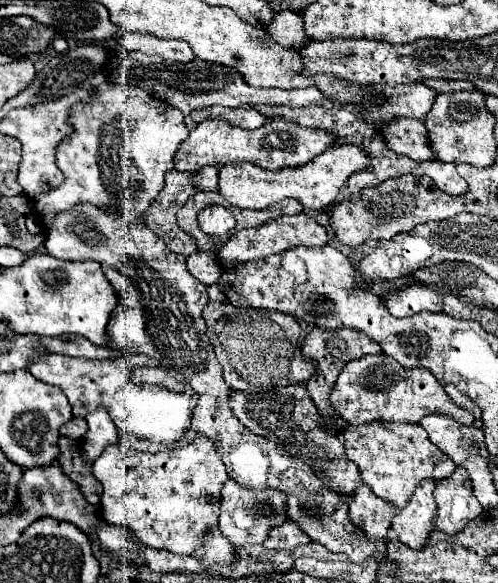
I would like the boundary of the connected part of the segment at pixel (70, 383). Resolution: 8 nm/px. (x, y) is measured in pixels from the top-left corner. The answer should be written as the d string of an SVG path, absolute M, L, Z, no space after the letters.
M37 345L35 347L35 353L33 353L33 357L31 357L31 361L29 361L29 365L27 365L27 371L31 373L31 375L35 375L37 379L41 379L41 381L45 381L45 383L51 383L51 385L55 385L55 387L59 387L65 395L67 395L67 399L69 399L69 403L71 403L71 407L73 407L73 415L75 417L85 417L85 415L89 415L91 411L95 411L95 409L99 409L99 407L105 407L109 413L111 413L111 417L115 419L115 423L117 423L117 427L121 429L121 431L129 431L131 433L131 449L135 449L137 451L145 451L150 453L157 453L159 451L170 451L171 449L175 449L175 443L183 437L183 433L187 431L187 427L191 425L189 421L191 421L191 413L193 413L193 407L195 407L195 403L197 403L197 395L195 395L195 391L191 389L191 385L185 381L185 377L183 375L179 375L173 369L167 369L167 371L171 371L173 375L169 375L169 377L173 377L175 381L179 381L179 383L183 383L183 391L171 391L171 389L167 389L167 387L159 387L159 385L135 385L133 381L137 381L137 383L141 383L141 381L145 381L145 379L133 379L133 373L131 373L131 367L127 364L131 364L130 360L133 355L143 355L142 353L125 355L121 354L115 358L109 358L99 361L91 361L91 359L83 359L83 357L69 357L69 355L59 355L59 353L51 353L51 351L47 351L47 349L43 349L41 345Z

